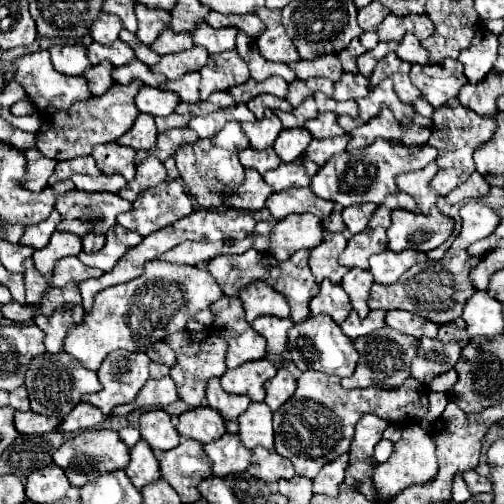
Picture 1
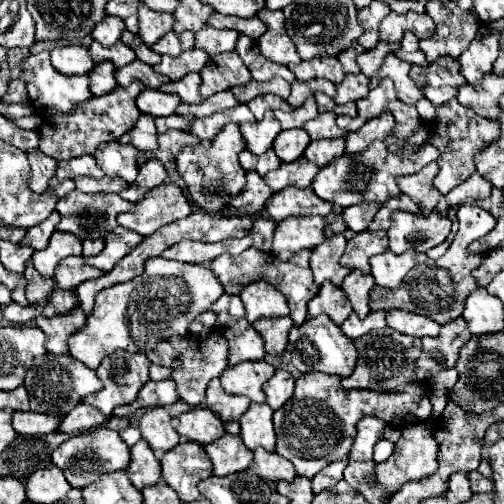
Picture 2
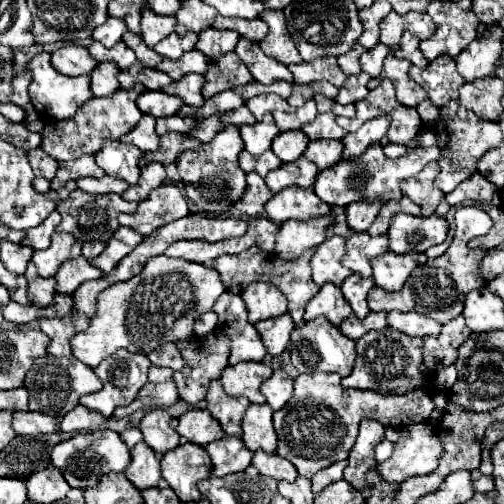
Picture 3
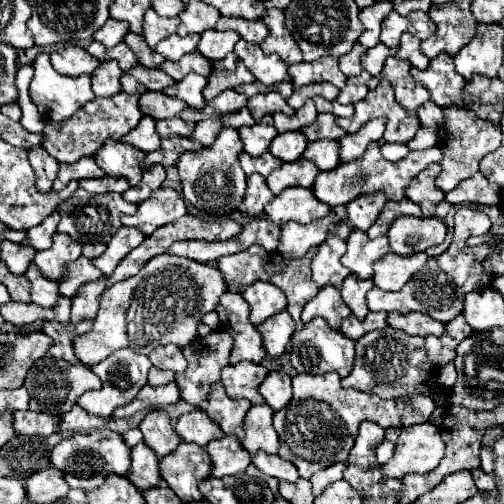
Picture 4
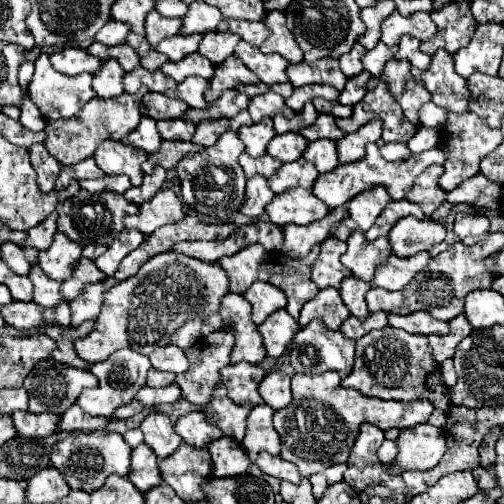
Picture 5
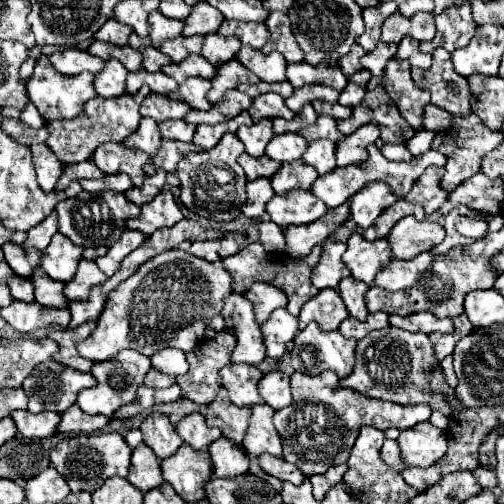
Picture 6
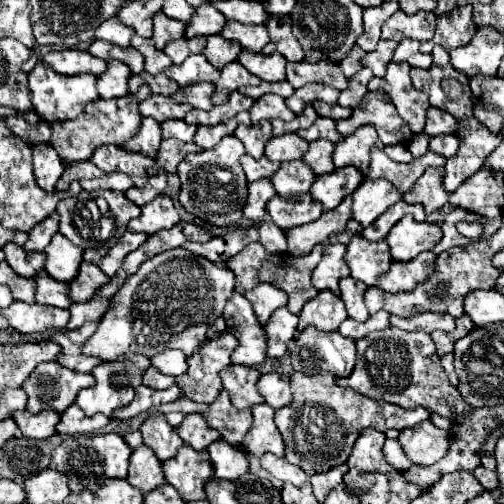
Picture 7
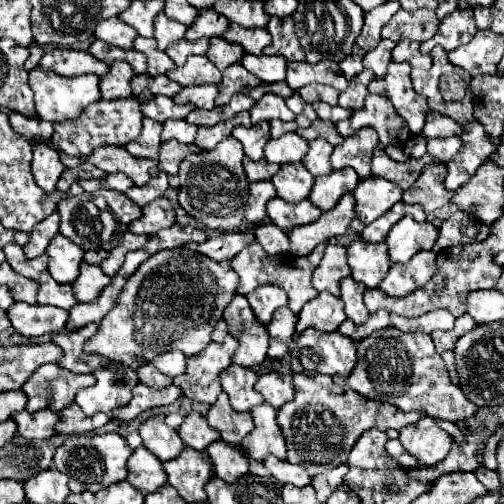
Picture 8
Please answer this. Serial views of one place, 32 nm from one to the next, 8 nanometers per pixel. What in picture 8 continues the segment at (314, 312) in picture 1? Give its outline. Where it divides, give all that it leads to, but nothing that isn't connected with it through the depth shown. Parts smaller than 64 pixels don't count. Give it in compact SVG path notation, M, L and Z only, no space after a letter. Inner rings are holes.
M328 292L318 294L314 300L306 302L298 314L296 334L302 334L306 328L316 328L320 332L334 332L346 320L344 302Z

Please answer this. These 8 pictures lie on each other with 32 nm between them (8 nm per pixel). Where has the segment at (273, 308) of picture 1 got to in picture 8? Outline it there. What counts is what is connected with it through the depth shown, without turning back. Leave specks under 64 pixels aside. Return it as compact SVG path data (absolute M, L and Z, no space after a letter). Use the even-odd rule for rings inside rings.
M264 284L262 288L256 288L246 298L248 298L248 302L250 302L250 306L252 306L258 322L264 324L264 326L272 320L274 310L278 310L278 308L282 308L282 306L288 304L286 292L282 288L268 286L268 284Z

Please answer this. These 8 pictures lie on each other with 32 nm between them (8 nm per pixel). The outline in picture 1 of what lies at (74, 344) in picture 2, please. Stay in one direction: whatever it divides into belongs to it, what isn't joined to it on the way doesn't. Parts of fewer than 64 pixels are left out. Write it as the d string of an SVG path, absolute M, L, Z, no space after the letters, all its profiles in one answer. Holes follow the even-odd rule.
M158 258L150 260L138 278L96 294L92 312L84 316L82 324L68 332L64 352L74 356L88 370L98 370L102 360L118 348L128 352L146 352L166 336L184 332L190 316L210 308L210 304L220 296L222 288L206 268L164 262Z

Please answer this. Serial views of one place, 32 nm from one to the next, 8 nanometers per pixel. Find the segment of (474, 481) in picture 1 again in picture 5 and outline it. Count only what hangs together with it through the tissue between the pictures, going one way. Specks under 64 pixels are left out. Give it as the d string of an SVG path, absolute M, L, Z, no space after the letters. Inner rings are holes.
M478 466L478 468L472 470L472 476L476 478L476 482L478 482L478 486L480 486L482 490L496 488L496 476L494 476L494 472L490 472L490 470Z

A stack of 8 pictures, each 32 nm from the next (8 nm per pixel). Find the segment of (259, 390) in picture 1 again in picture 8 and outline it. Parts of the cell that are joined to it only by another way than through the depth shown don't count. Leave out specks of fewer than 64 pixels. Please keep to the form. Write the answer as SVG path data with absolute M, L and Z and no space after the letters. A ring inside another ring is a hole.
M230 364L222 374L222 390L230 396L230 404L236 412L250 412L254 406L262 404L264 398L254 390L258 376L250 368Z

